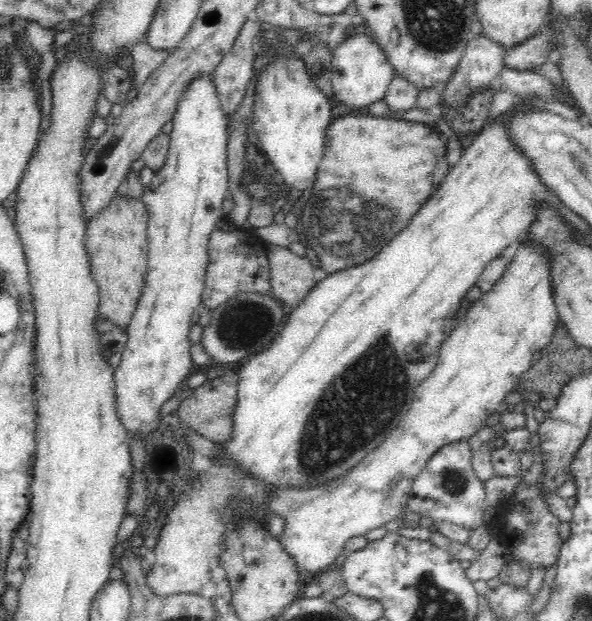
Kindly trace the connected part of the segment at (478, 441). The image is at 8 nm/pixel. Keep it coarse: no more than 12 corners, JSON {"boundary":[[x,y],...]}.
{"boundary":[[485,425],[467,438],[476,475],[496,476],[489,440],[498,431]]}

